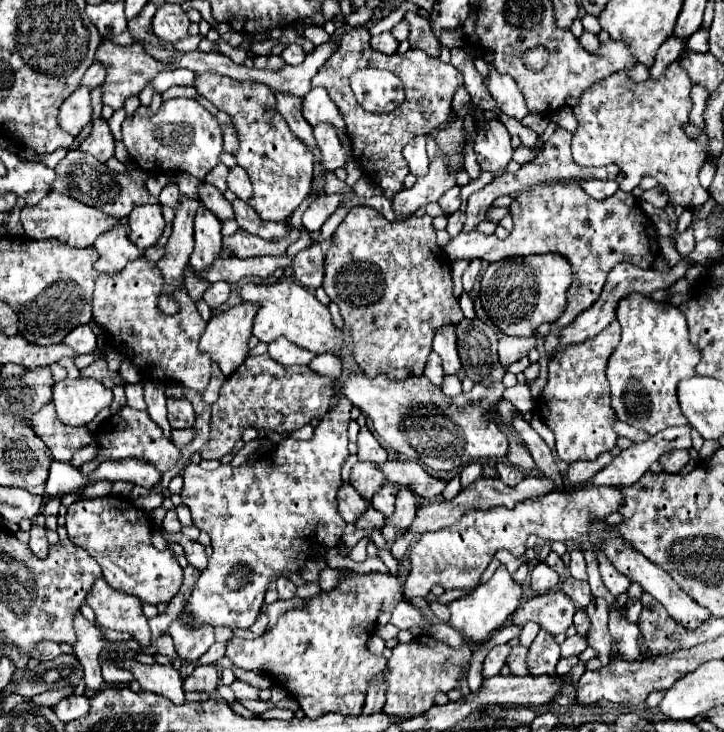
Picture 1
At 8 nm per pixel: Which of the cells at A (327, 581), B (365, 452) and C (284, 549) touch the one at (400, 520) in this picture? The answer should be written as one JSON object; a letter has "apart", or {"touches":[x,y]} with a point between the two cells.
{"A":"apart","B":"apart","C":"apart"}

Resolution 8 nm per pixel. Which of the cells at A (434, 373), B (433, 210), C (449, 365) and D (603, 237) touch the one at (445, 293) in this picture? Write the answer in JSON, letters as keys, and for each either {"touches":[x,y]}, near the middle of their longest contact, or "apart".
{"A":{"touches":[425,362]},"B":{"touches":[423,215]},"C":{"touches":[439,329]},"D":{"touches":[446,256]}}

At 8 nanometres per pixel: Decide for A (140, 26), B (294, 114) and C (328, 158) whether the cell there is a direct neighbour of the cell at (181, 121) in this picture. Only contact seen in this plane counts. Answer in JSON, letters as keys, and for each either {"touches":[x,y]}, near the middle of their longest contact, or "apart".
{"A":"apart","B":"apart","C":"apart"}

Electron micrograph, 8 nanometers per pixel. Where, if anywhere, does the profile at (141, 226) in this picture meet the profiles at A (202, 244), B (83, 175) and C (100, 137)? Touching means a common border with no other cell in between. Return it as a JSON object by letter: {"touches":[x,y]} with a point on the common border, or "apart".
{"A":"apart","B":{"touches":[141,205]},"C":"apart"}

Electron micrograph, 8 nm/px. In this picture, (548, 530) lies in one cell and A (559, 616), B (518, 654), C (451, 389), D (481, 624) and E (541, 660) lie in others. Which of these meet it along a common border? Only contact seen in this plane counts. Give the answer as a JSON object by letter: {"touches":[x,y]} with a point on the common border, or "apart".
{"A":"apart","B":"apart","C":"apart","D":{"touches":[471,591]},"E":"apart"}

